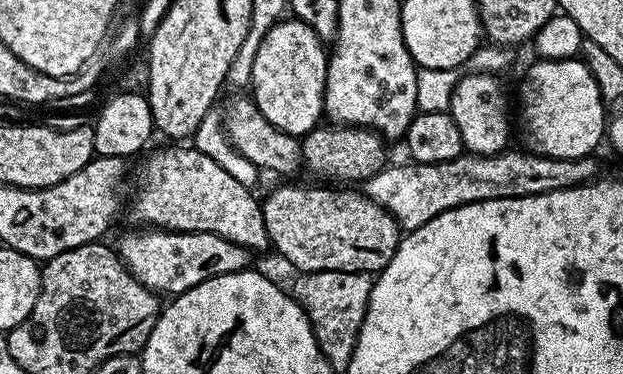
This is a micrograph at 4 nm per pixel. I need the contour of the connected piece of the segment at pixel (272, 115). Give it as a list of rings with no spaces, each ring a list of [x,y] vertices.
[[[278,20],[269,31],[261,36],[261,43],[254,54],[253,76],[251,81],[251,97],[257,103],[259,112],[275,128],[284,134],[304,136],[317,129],[323,118],[325,105],[325,68],[327,65],[327,50],[322,39],[317,37],[305,22]]]

